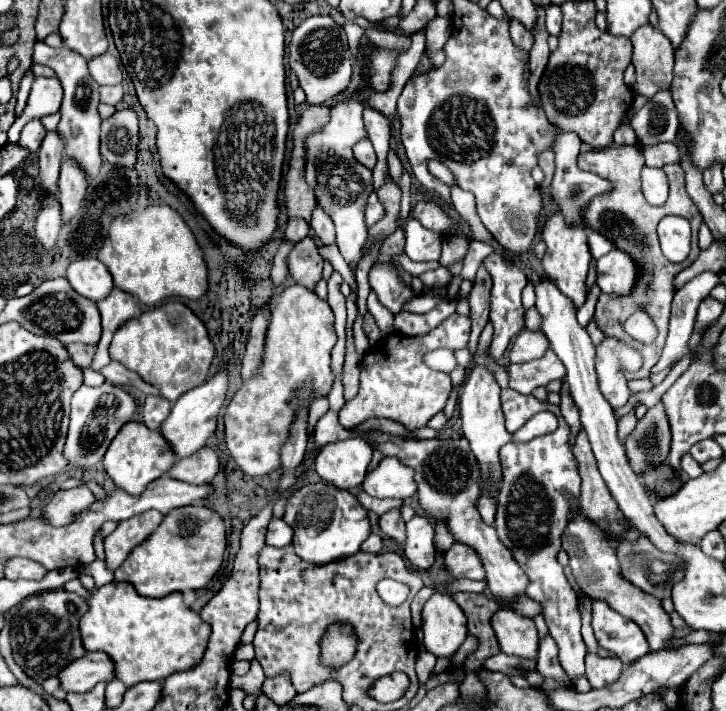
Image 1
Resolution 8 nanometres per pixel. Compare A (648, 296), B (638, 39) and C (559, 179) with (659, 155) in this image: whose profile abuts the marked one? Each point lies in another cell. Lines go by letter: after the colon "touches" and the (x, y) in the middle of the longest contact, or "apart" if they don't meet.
A: touches (643, 156)
B: apart
C: apart

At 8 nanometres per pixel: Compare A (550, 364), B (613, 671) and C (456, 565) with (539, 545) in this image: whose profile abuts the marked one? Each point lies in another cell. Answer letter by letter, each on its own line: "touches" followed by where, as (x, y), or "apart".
A: touches (519, 391)
B: touches (584, 665)
C: apart

